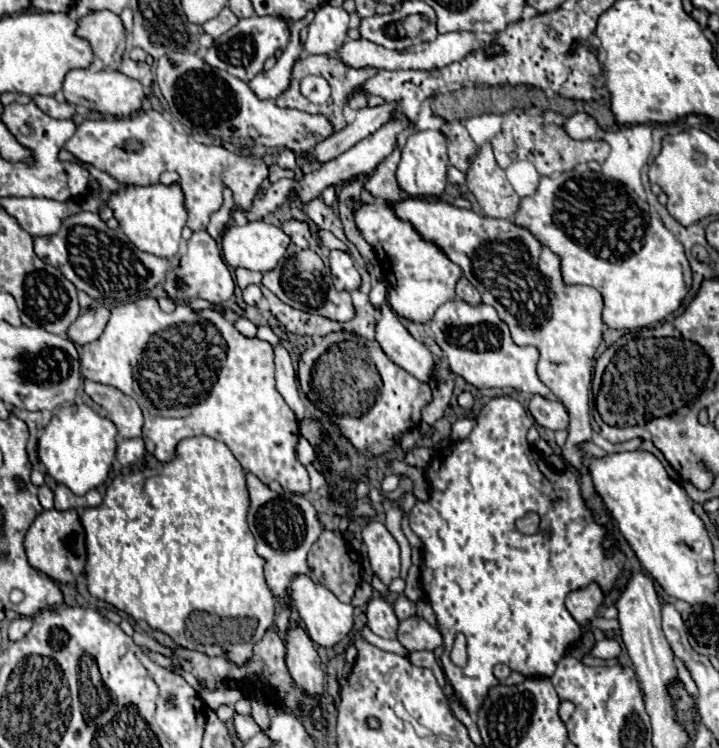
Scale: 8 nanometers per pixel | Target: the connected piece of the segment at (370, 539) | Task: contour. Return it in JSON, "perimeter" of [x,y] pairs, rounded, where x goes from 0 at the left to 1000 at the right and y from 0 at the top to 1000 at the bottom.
{"perimeter":[[[509,697],[503,705],[503,726],[509,729],[515,755],[534,782],[542,782],[556,769],[556,731],[545,713],[529,697]]]}

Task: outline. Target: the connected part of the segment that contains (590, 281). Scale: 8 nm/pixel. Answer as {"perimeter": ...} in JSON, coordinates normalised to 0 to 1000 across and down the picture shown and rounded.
{"perimeter":[[[787,229],[787,231],[776,231],[771,237],[754,237],[751,239],[751,253],[745,255],[745,263],[732,263],[726,271],[723,271],[723,279],[718,285],[718,301],[729,301],[732,306],[740,306],[740,311],[745,311],[745,317],[751,317],[751,322],[757,328],[762,328],[773,341],[779,341],[782,346],[782,370],[784,370],[784,378],[790,381],[818,381],[818,384],[826,384],[829,389],[837,392],[840,397],[840,418],[837,418],[837,426],[846,437],[851,440],[871,440],[871,443],[879,443],[879,440],[893,440],[893,437],[907,437],[918,429],[924,429],[929,421],[935,421],[954,400],[954,394],[960,392],[962,386],[962,362],[960,362],[960,354],[957,354],[957,346],[954,346],[954,338],[951,338],[951,330],[946,328],[946,322],[924,303],[924,298],[918,295],[915,285],[910,279],[904,279],[904,274],[898,269],[893,269],[879,253],[868,250],[865,245],[843,237],[840,231],[826,231],[826,229]]]}

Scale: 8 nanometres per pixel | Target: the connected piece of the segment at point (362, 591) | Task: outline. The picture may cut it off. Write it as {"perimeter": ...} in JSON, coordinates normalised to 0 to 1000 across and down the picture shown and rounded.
{"perimeter":[[[503,777],[492,794],[490,809],[492,811],[502,811],[509,809],[519,798],[519,793],[520,790],[517,783],[509,777]]]}

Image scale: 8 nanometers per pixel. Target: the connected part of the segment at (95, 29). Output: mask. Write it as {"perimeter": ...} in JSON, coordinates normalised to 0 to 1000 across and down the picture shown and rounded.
{"perimeter":[[[134,15],[108,25],[106,47],[120,52],[128,71],[147,87],[159,87],[175,68],[175,49],[170,28],[156,15]]]}

